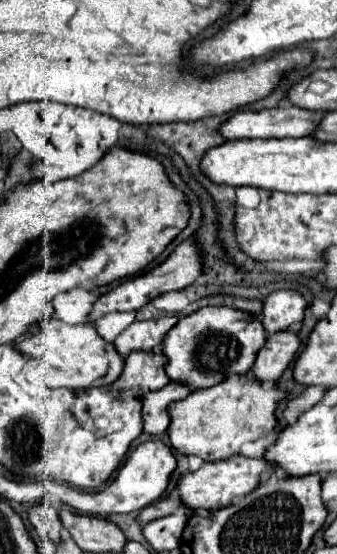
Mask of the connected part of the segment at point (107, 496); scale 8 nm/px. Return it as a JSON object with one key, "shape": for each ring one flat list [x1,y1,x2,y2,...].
{"shape":[[148,440,148,442,140,444,136,450,130,452,126,462,118,470,116,480,112,480,104,490,100,490,100,492,80,492,76,488,68,488,64,484,56,484,52,480,46,480,44,498,48,498,52,502,60,502,62,506,66,506,70,510,80,512,80,514,88,514,88,516,130,514,130,512,146,508,148,504,152,504,160,498,160,494,168,486,168,478,170,478,174,468,176,468,176,458,172,456,170,448,160,440]]}

